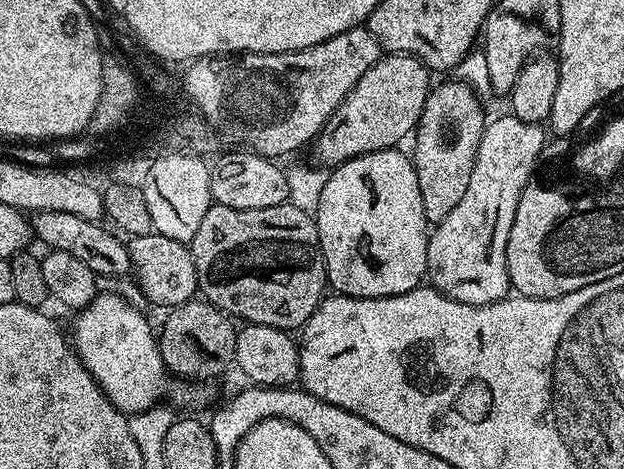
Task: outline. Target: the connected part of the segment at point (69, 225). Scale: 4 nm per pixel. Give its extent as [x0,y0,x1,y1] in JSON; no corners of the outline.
[30,212,132,280]

